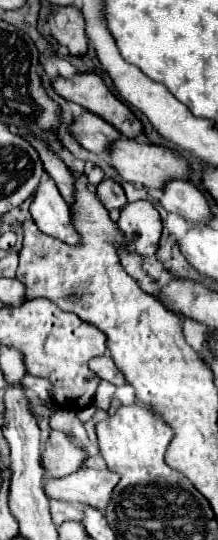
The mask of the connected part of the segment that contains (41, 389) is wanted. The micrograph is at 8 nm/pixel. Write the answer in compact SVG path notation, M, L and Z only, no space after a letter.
M25 376L23 378L23 388L25 390L33 390L41 400L53 400L53 384L45 378L33 378L33 376Z

